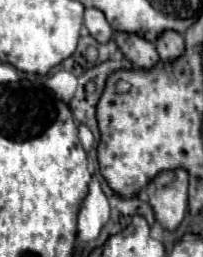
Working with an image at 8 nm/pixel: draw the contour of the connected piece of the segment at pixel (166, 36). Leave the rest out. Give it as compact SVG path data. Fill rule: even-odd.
M165 31L165 33L157 39L155 47L157 47L157 51L159 51L159 57L161 57L163 61L169 61L169 63L171 63L171 59L177 59L179 55L183 55L183 51L185 51L185 39L183 39L183 35L177 33L177 31Z

